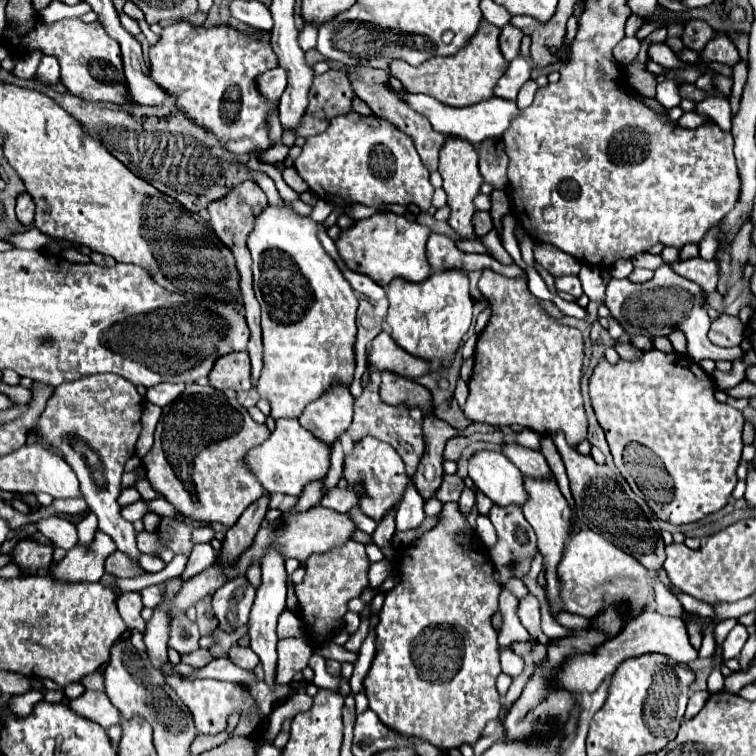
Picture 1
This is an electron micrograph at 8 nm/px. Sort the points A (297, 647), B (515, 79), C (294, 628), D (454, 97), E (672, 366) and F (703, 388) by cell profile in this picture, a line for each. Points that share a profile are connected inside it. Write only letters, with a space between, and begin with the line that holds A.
A
B
C
D
E F

